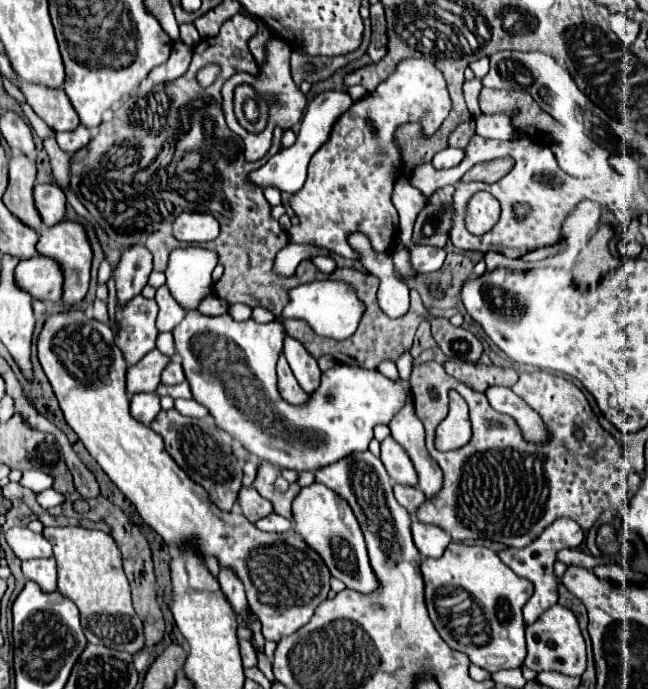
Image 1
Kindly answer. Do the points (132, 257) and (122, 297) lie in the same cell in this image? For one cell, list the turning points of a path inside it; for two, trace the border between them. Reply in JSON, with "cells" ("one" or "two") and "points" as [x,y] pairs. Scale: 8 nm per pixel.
{"cells":"one","points":[[123,277]]}

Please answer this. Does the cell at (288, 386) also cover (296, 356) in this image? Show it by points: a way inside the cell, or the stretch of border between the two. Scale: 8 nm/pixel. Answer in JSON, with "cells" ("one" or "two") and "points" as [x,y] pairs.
{"cells":"two","points":[[283,353],[287,362],[289,362],[295,378],[297,378],[297,382],[310,395]]}

